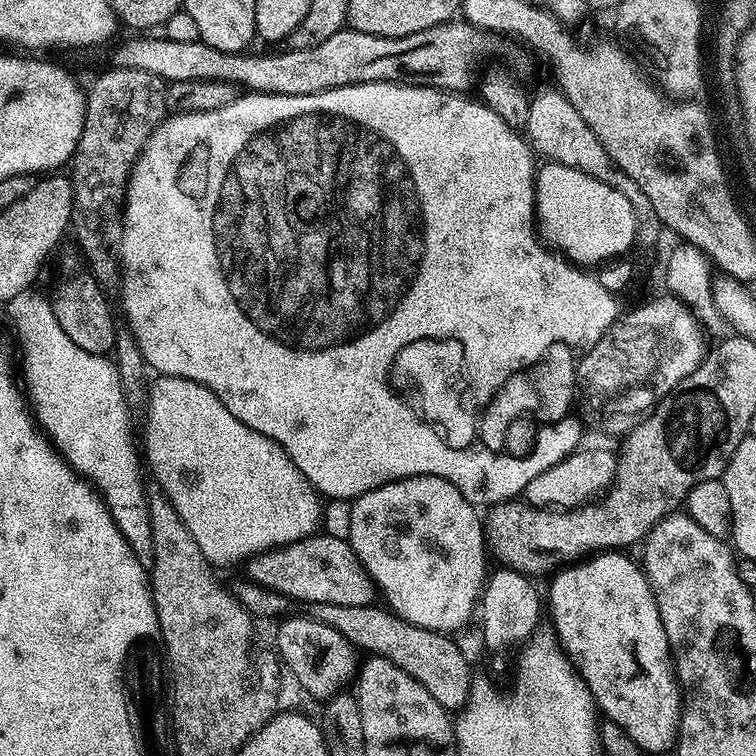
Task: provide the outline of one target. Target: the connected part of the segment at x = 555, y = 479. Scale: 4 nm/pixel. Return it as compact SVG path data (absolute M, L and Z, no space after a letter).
M587 446L576 449L571 455L556 463L542 474L533 479L522 494L525 503L534 508L547 508L549 510L573 511L595 501L596 496L605 495L615 483L619 473L619 459L617 453L604 448L587 448Z

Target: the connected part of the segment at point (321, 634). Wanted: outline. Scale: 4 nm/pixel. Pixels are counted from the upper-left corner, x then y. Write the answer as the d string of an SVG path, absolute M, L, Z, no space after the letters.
M311 615L292 616L281 619L276 628L275 651L278 653L283 667L292 671L292 676L312 696L321 702L327 701L345 687L344 684L353 679L358 671L357 649L352 647L338 630L313 620Z

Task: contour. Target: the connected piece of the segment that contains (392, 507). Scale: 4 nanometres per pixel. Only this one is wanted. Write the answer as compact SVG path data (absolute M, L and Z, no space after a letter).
M408 476L356 497L351 501L351 507L348 540L356 551L356 557L370 574L377 593L381 597L384 595L383 603L393 614L414 626L445 634L456 634L471 620L473 623L490 561L486 551L486 524L481 513L480 516L476 513L479 512L477 505L442 478Z

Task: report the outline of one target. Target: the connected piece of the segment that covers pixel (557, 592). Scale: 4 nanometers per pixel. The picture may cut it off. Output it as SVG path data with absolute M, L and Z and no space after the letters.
M609 550L589 555L583 562L561 567L552 578L548 592L546 588L546 608L552 611L555 639L586 682L597 709L607 719L618 722L618 726L634 738L641 753L664 752L667 748L669 751L675 745L676 733L680 730L682 693L680 682L676 679L672 652L668 649L666 630L662 630L662 618L643 567L637 561L635 564L623 551Z

